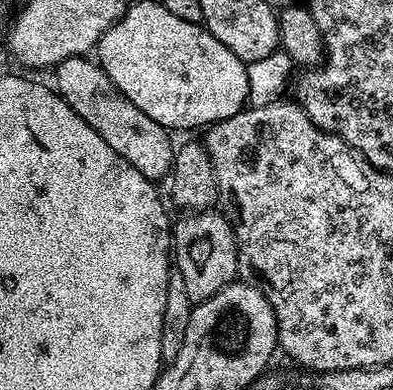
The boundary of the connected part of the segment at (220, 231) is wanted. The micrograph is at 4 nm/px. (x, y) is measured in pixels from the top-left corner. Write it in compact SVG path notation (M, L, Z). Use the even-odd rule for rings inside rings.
M217 209L194 211L182 214L182 219L174 218L171 223L173 232L172 258L175 270L183 276L187 288L187 297L194 305L215 297L229 283L238 278L237 238L233 235L233 224L220 215Z

